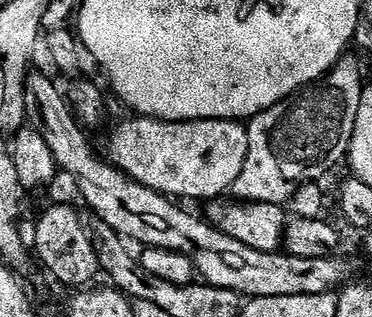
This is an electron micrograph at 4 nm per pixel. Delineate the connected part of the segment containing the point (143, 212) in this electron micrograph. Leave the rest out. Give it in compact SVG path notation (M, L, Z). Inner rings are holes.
M36 71L29 72L28 78L24 80L24 102L27 124L38 131L38 135L42 135L50 155L54 155L57 170L72 176L77 191L84 196L94 216L106 223L106 227L113 229L119 237L123 237L125 242L137 241L140 247L181 253L195 267L203 284L226 287L226 291L239 293L244 299L322 295L339 290L349 280L348 265L339 261L339 256L298 259L283 251L254 251L254 247L246 247L246 243L230 239L230 235L215 229L207 220L200 218L199 221L194 214L179 209L175 200L131 181L125 173L108 164L101 154L99 157L92 150L84 134L87 133L85 126L76 120L68 108L61 86L56 86L50 78Z

